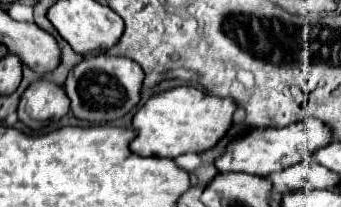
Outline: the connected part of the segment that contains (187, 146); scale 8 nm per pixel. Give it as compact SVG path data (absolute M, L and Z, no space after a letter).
M174 87L152 95L134 115L132 129L136 137L130 143L130 151L136 155L156 155L174 159L182 153L202 153L216 145L216 141L230 129L232 113L236 105L232 99L210 97L196 87Z

